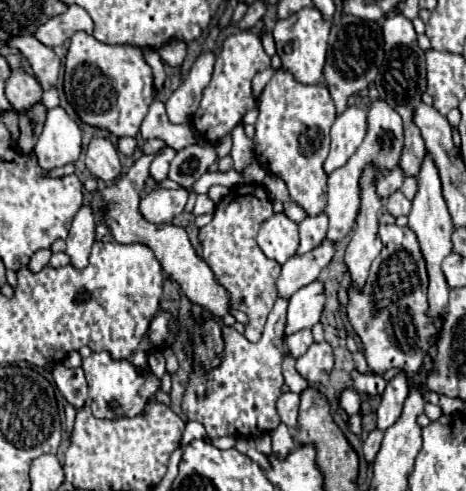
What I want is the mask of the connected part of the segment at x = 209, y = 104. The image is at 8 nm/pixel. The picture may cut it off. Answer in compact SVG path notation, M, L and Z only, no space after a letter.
M239 31L223 41L223 49L215 61L211 83L203 89L203 99L199 103L199 109L191 117L193 127L199 131L199 135L205 141L217 143L221 137L233 131L233 127L245 117L249 109L255 107L251 81L257 73L265 71L269 65L271 65L271 57L265 53L259 35L251 31Z

